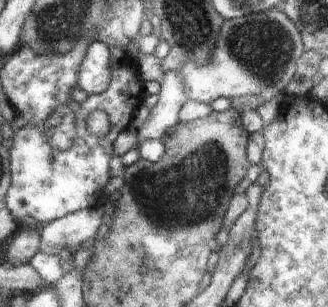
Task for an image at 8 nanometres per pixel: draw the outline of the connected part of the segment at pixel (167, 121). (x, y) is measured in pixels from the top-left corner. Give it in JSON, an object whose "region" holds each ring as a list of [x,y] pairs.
{"region":[[[173,71],[162,75],[161,91],[157,104],[150,109],[149,117],[136,129],[136,142],[139,146],[147,140],[161,140],[167,135],[169,128],[174,128],[179,122],[179,112],[187,102],[183,89],[183,80]]]}

